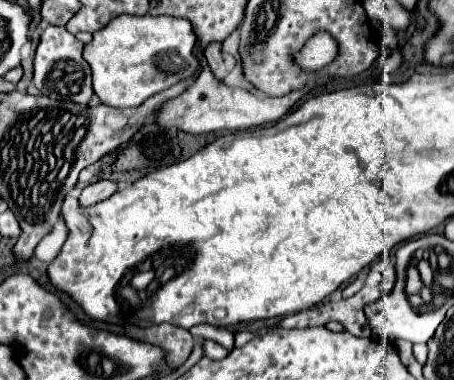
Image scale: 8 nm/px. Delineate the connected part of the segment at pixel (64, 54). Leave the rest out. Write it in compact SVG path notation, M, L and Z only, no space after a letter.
M49 25L41 35L41 43L35 53L35 77L33 77L35 87L49 99L53 97L87 105L89 99L93 97L93 89L91 89L91 69L81 57L83 47L85 43L79 41L75 35L71 35L65 27Z

